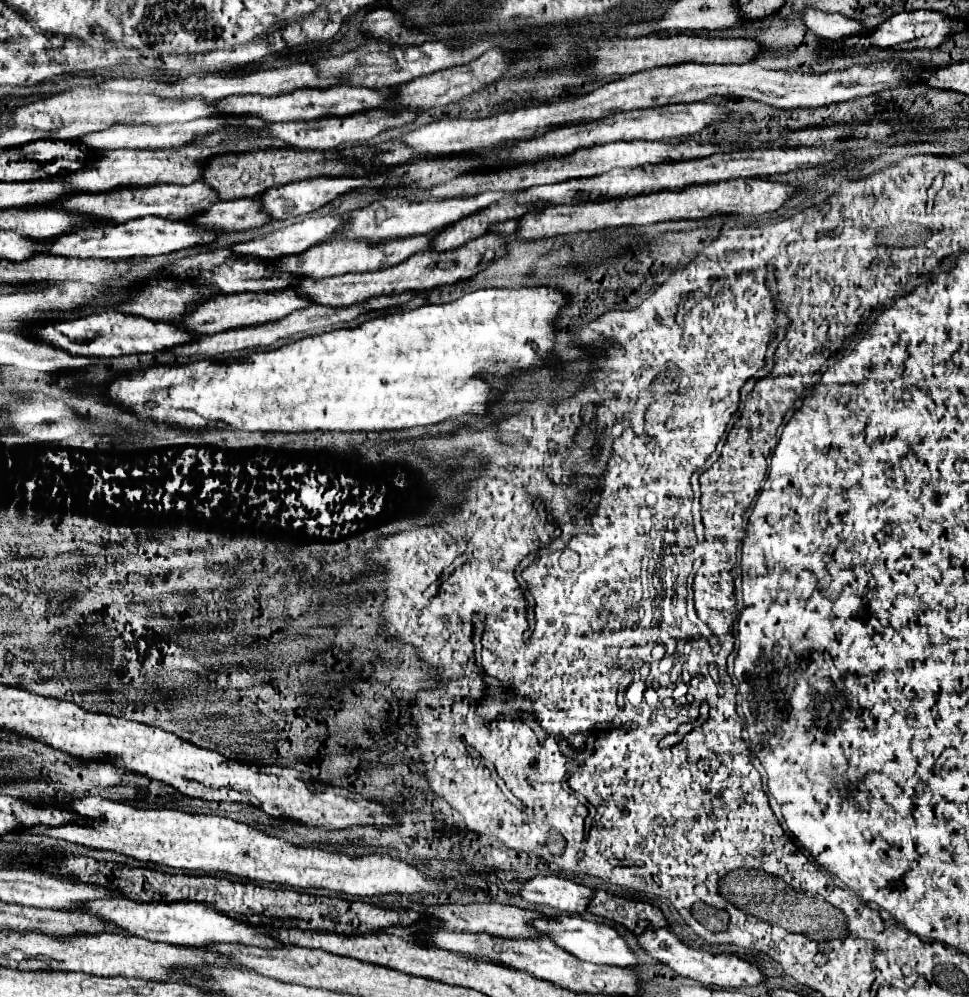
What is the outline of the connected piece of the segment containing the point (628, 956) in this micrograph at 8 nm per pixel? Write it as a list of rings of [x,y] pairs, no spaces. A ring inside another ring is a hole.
[[[554,914],[552,920],[534,920],[536,930],[546,932],[558,946],[568,950],[570,954],[578,954],[580,960],[584,962],[594,962],[594,964],[608,964],[608,966],[636,966],[638,958],[624,940],[624,936],[614,928],[604,922],[590,922],[580,916],[566,916],[566,914]]]

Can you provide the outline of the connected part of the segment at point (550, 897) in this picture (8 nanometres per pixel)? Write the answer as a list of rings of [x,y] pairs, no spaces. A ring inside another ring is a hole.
[[[534,876],[524,884],[520,894],[532,904],[546,904],[560,912],[584,914],[594,898],[594,890],[558,876]]]

